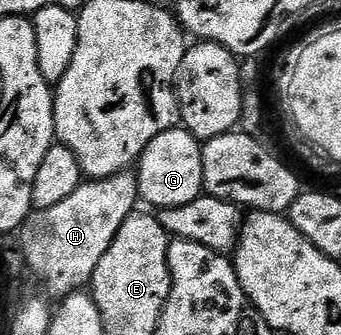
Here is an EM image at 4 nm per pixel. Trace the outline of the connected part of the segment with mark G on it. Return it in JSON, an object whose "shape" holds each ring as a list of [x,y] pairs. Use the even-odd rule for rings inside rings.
{"shape":[[[174,128],[155,136],[155,140],[151,140],[151,144],[147,144],[142,152],[135,170],[140,201],[166,210],[191,204],[191,200],[202,197],[205,181],[201,147],[199,139],[184,128]]]}

